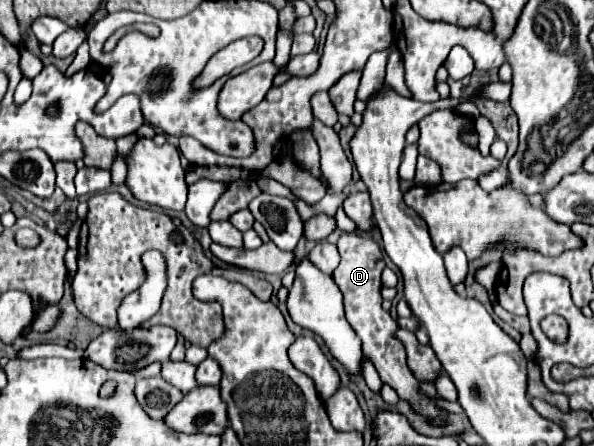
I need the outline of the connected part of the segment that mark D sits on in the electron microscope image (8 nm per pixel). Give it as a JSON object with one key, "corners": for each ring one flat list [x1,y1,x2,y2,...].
{"corners":[[342,234,338,240,338,252,340,252,340,264,334,270,334,280,344,296,344,308,346,308,346,318,350,322,350,326,356,330,358,338,362,340,362,350,364,356,368,356,372,360,372,364,376,366,382,382,390,384,400,398,408,400,414,404,414,408,418,412,422,412,424,416,434,418,434,422,442,422,442,412,432,404,432,400,426,394,420,394,418,390,418,382,414,378,414,374,408,370,406,364,406,350,404,344,396,338,396,330,398,324,392,320,390,312,382,310,382,296,380,296,380,274,384,270,384,260,382,260,382,252,378,248,378,244,370,238,362,238,358,234]]}

